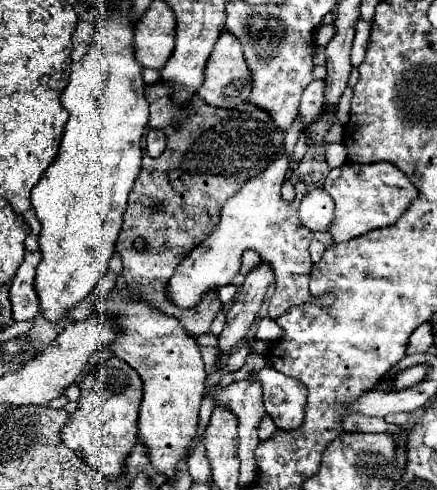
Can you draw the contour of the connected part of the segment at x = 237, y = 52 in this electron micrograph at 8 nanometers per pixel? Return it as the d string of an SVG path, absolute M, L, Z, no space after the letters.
M224 30L208 58L206 64L206 80L198 90L198 96L208 102L210 106L220 106L220 108L232 108L238 106L240 102L248 100L252 92L252 68L248 66L244 58L244 46L240 38L228 30Z

